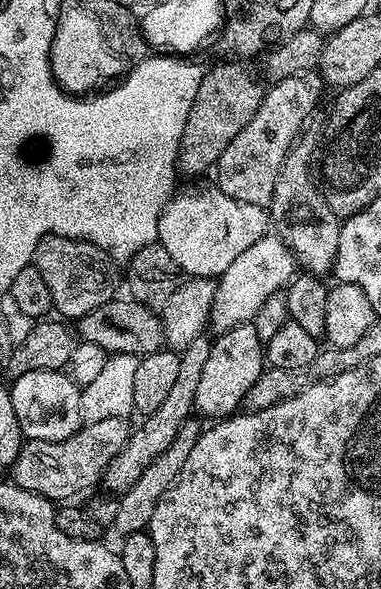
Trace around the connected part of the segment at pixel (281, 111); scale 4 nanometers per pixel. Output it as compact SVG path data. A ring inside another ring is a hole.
M317 70L289 75L273 84L263 94L260 109L256 109L256 117L252 117L252 121L248 121L248 125L244 125L236 137L232 137L228 149L224 149L218 159L216 186L236 201L248 201L248 205L269 208L280 165L284 165L284 157L289 153L290 146L303 134L302 126L317 109L322 90L324 84Z

